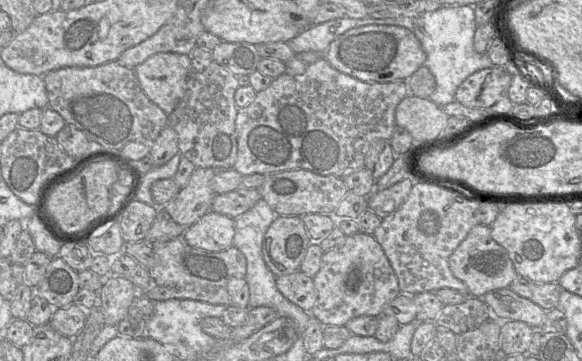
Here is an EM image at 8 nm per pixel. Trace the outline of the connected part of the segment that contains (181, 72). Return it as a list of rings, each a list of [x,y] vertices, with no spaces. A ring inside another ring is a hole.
[[[160,52],[134,68],[144,93],[167,115],[186,92],[190,60],[189,55]]]

